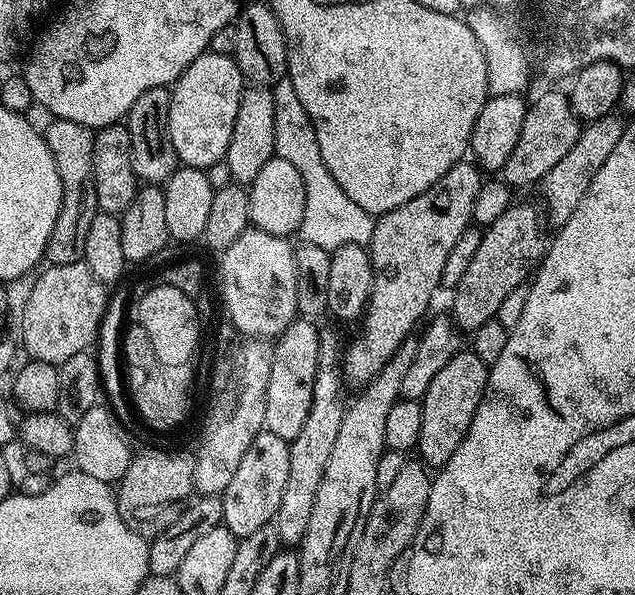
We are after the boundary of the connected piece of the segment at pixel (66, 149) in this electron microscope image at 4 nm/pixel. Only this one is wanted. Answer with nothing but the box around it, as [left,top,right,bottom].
[45,118,100,266]

